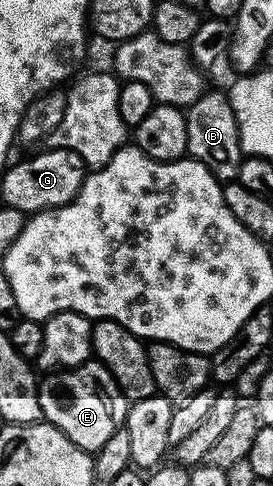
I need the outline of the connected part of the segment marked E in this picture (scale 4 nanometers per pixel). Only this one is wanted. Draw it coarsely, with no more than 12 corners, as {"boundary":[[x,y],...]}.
{"boundary":[[98,361],[39,379],[43,419],[94,453],[129,400]]}

